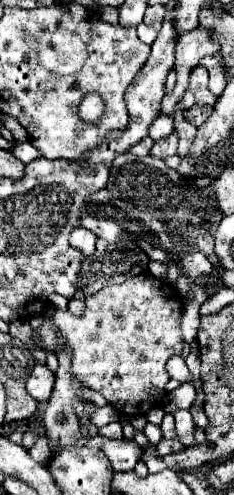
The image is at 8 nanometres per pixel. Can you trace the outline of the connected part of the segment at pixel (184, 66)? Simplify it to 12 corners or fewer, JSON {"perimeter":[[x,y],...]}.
{"perimeter":[[201,27],[177,41],[177,85],[163,97],[161,115],[183,99],[189,73],[199,59],[217,53],[217,43]]}

